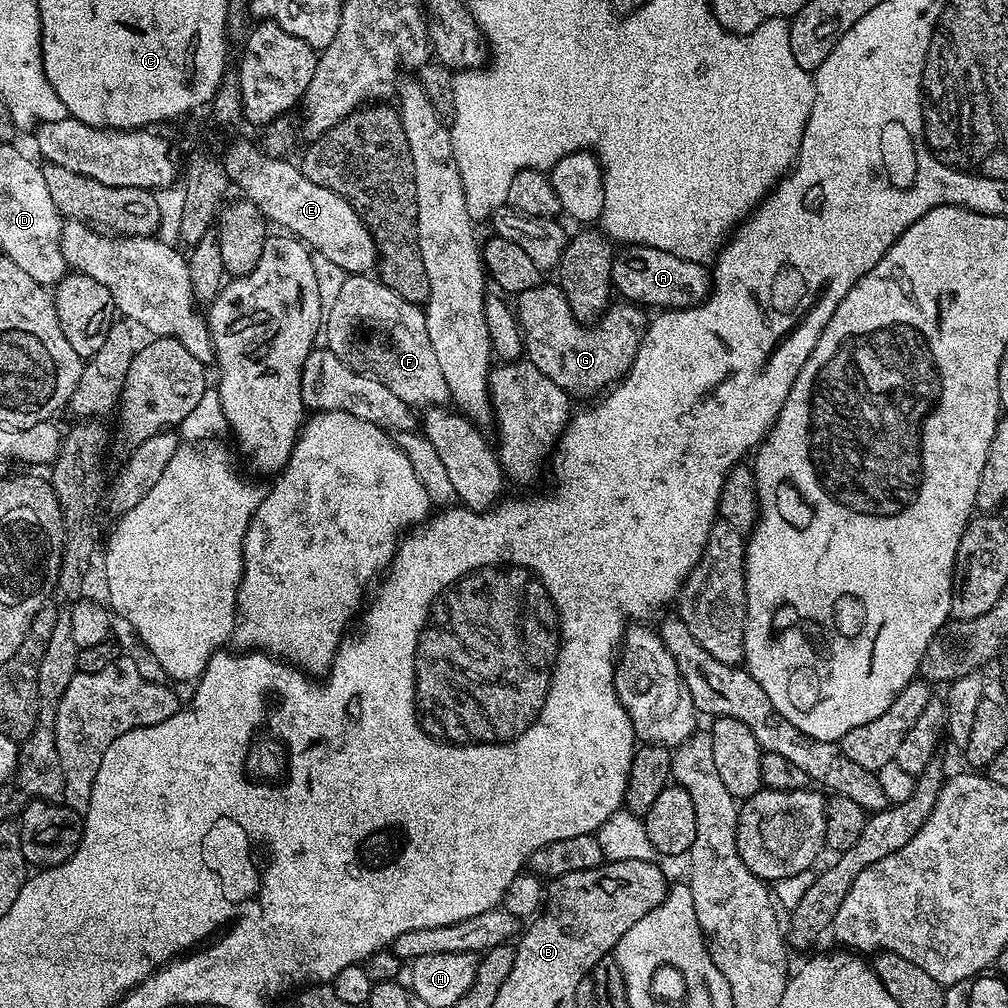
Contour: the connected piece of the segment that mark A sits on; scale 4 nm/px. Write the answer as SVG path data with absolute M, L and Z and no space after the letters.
M629 244L621 247L612 258L612 282L618 282L615 291L625 301L637 305L653 304L656 310L695 308L708 299L714 280L698 260L678 258L678 254L658 250L645 244Z

